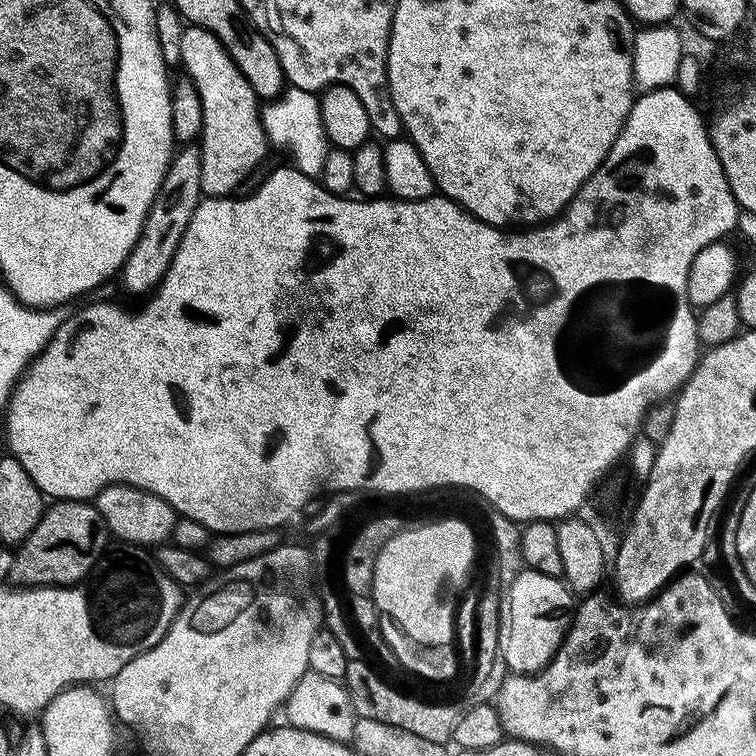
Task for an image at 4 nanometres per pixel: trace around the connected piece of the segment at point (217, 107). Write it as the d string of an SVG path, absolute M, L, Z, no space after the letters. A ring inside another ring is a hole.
M185 27L182 34L182 68L188 71L200 99L201 190L205 197L232 196L248 175L269 155L264 133L262 104L255 90L242 78L222 42L210 30Z

